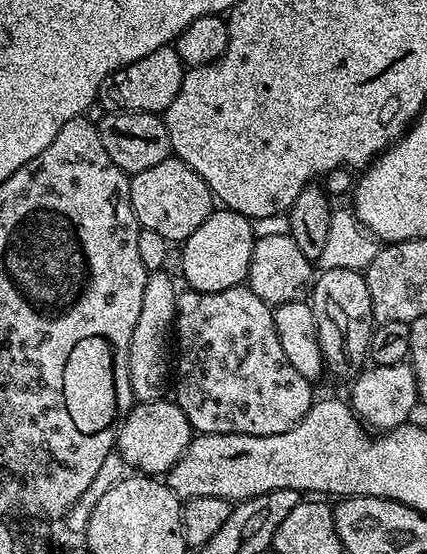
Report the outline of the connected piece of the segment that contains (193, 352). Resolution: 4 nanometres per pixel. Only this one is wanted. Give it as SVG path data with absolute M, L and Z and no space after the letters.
M245 284L228 287L228 291L216 291L215 293L179 292L178 302L175 305L173 332L176 334L176 376L172 381L172 397L177 401L180 411L184 411L191 430L195 434L239 433L240 435L260 435L261 437L280 435L284 431L296 427L296 423L300 423L310 410L312 404L311 382L306 381L304 375L300 375L300 371L296 371L296 367L292 367L292 363L288 363L288 358L284 356L284 350L280 347L280 335L276 335L273 308L267 305L264 299L257 297Z

